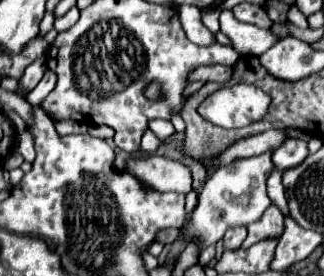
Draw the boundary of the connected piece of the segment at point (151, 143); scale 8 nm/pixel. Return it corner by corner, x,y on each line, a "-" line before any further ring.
148,129
143,134
143,137
141,139
140,149
144,153
151,154
158,149
160,143
161,141
153,134
152,131

